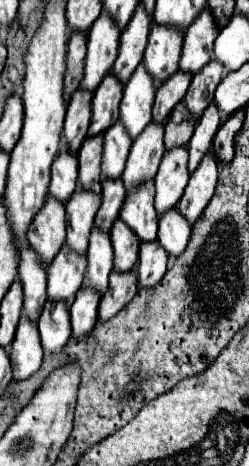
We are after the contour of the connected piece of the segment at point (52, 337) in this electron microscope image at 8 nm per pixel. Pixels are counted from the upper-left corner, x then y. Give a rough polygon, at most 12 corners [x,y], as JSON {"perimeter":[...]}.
{"perimeter":[[46,303],[38,327],[46,353],[62,351],[72,333],[68,307]]}

